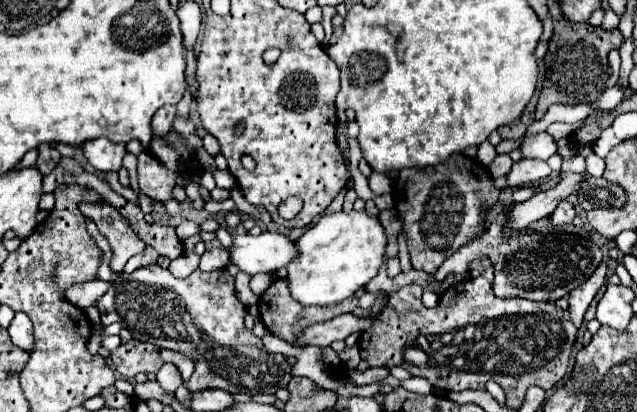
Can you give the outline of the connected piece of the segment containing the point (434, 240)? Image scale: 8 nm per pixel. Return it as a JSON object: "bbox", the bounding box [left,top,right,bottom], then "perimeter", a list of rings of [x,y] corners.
{"bbox":[393,153,499,273],"perimeter":[[[453,153],[447,161],[429,169],[401,169],[393,181],[393,199],[407,233],[411,265],[425,273],[437,273],[441,263],[481,229],[481,201],[493,205],[499,199],[499,191],[479,161]]]}

